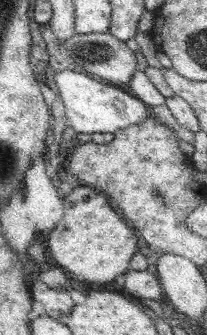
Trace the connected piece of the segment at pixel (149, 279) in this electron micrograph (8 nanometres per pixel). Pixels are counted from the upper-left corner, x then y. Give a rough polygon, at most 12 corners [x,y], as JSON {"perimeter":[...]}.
{"perimeter":[[128,270],[124,289],[138,300],[162,301],[154,271]]}

